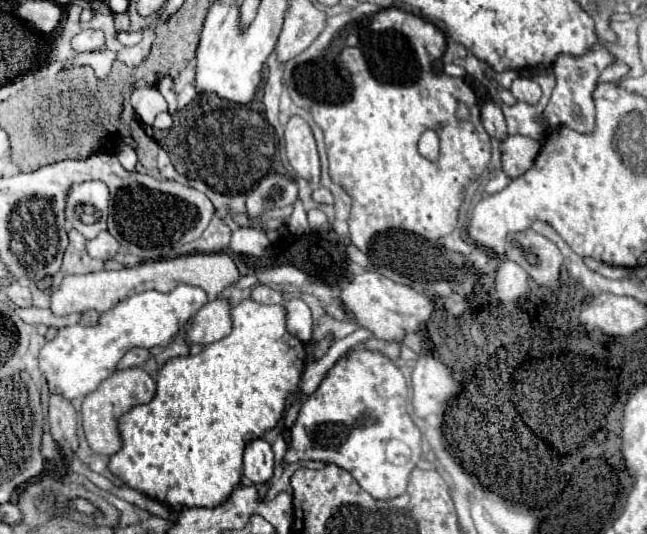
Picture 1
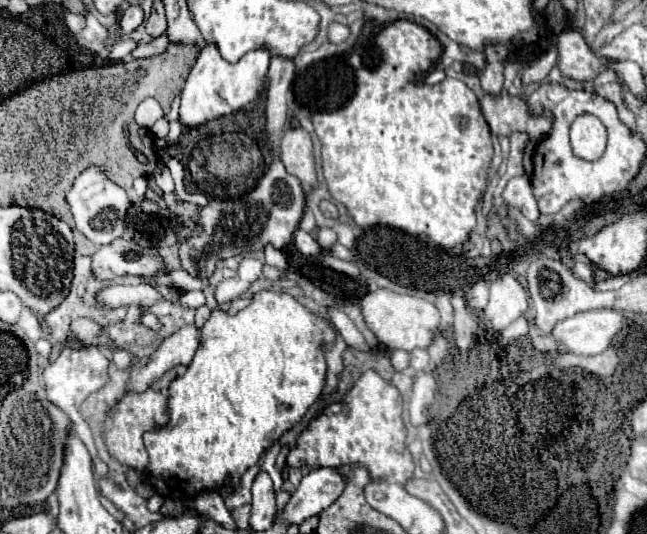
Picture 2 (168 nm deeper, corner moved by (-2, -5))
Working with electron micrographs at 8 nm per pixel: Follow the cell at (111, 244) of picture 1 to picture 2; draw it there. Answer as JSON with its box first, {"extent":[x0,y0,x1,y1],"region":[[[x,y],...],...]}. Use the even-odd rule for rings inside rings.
{"extent":[92,238,162,280],"region":[[[116,238],[114,242],[100,246],[92,256],[92,272],[102,280],[114,280],[124,274],[154,276],[162,268],[160,258],[154,254],[156,250],[146,250],[132,240]]]}

